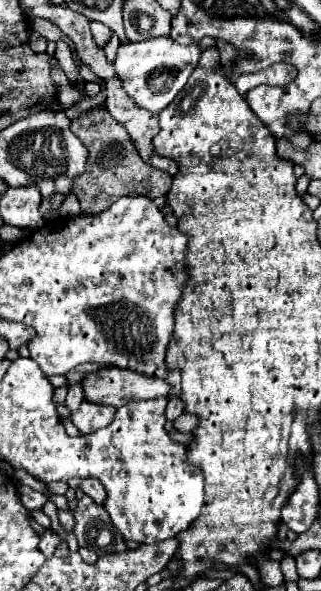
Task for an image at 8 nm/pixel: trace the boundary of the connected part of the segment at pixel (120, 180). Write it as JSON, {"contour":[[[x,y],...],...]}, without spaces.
{"contour":[[[91,109],[77,119],[71,121],[71,131],[81,137],[89,151],[87,159],[87,171],[77,179],[77,197],[81,201],[81,211],[97,215],[105,211],[111,203],[115,203],[123,195],[149,195],[149,199],[157,199],[167,195],[171,189],[171,175],[165,171],[159,171],[145,163],[137,151],[127,143],[127,131],[111,119],[111,115],[105,109]]]}

